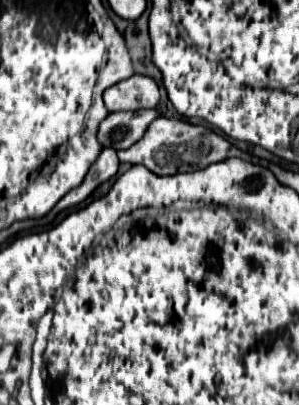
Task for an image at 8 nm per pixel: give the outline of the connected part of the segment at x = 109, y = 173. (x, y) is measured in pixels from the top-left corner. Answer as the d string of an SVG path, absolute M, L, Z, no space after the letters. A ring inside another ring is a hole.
M109 147L103 149L97 161L93 163L93 167L89 169L85 181L81 183L81 201L85 201L95 187L109 181L117 173L117 169L119 169L119 159L117 159L115 149L109 149Z

